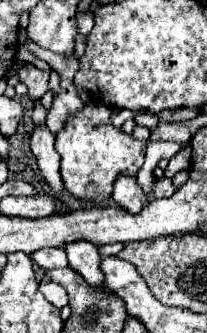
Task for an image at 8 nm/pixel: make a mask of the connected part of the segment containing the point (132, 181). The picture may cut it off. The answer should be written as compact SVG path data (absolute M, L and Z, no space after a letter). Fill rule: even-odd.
M118 176L118 180L114 182L112 200L114 200L120 208L126 208L130 214L138 214L138 212L148 204L148 198L146 198L146 194L138 188L136 178L130 178L130 176Z

